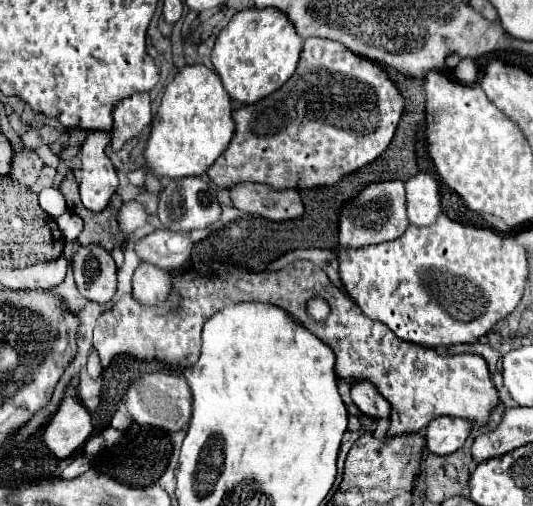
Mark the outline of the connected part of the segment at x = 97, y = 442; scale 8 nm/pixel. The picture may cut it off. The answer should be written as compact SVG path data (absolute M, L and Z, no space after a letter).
M97 435L97 437L91 437L91 439L85 443L83 453L85 453L85 455L89 455L89 457L95 457L101 449L103 449L103 439Z

